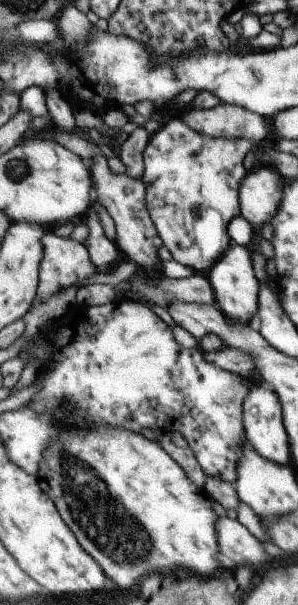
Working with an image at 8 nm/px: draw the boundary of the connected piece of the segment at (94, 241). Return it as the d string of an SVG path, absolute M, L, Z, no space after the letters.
M93 210L88 213L87 223L89 232L83 244L85 244L85 247L89 247L93 263L97 267L111 267L119 257L117 245L105 235L103 225L97 221Z

